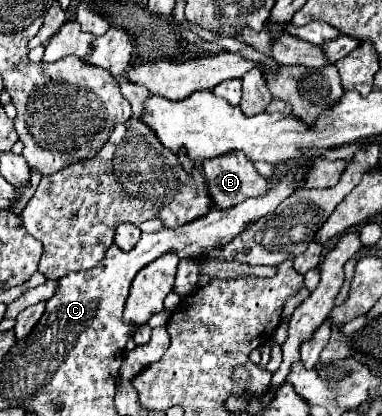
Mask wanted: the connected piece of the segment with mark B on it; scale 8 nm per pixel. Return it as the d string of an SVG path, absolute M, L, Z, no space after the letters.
M243 153L203 161L209 195L219 209L229 209L249 197L263 197L269 183L257 173L253 163Z

